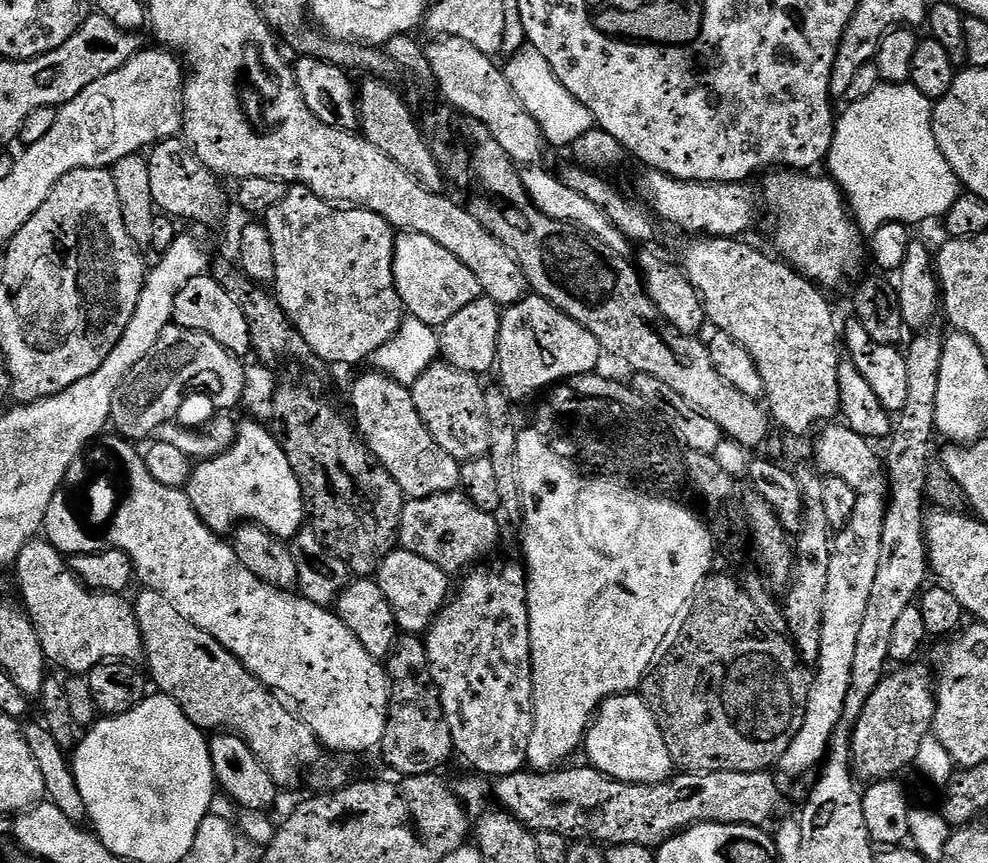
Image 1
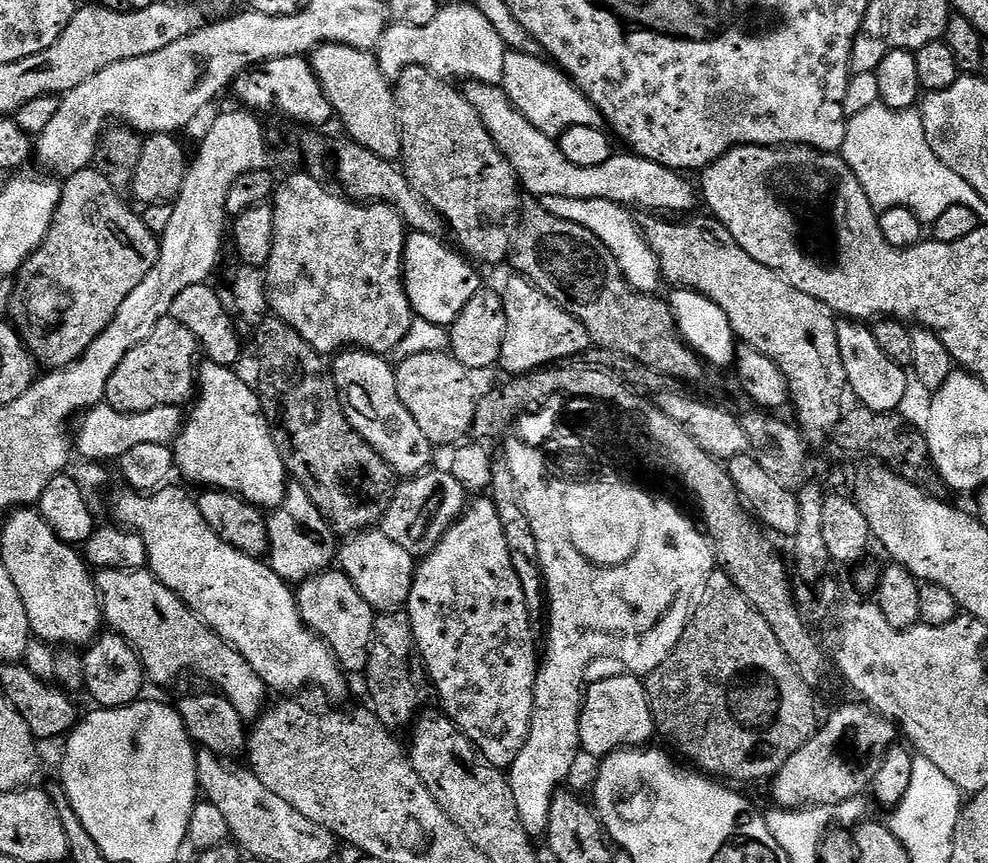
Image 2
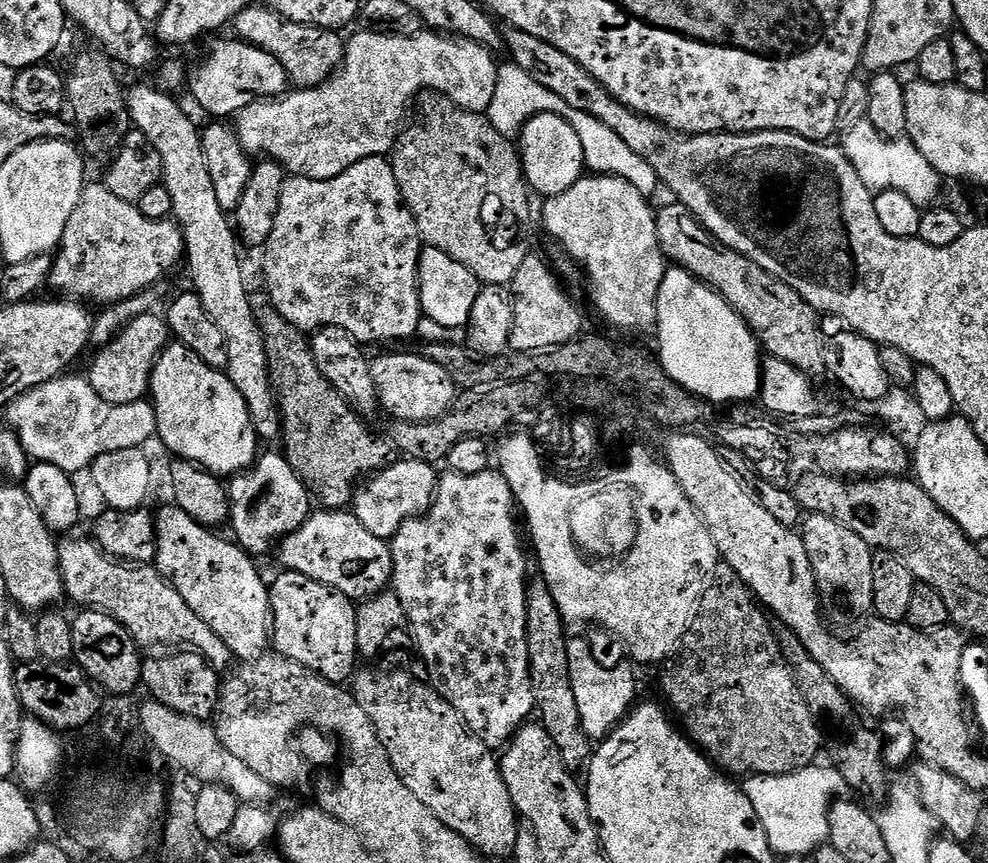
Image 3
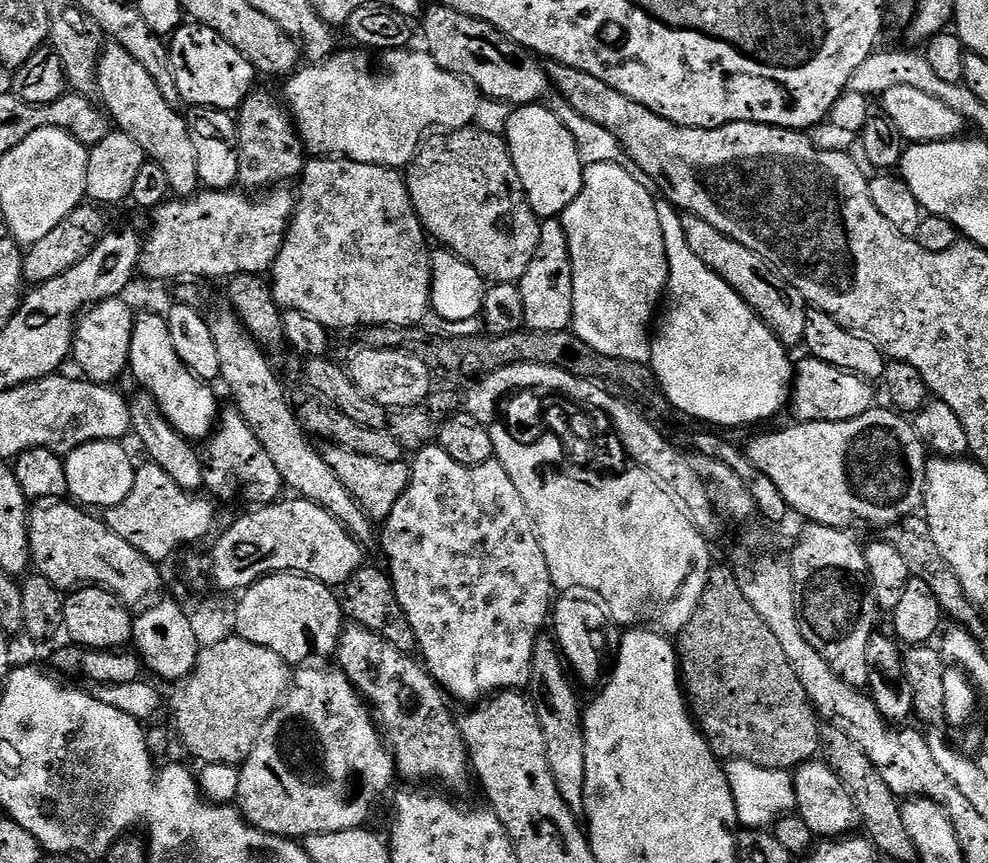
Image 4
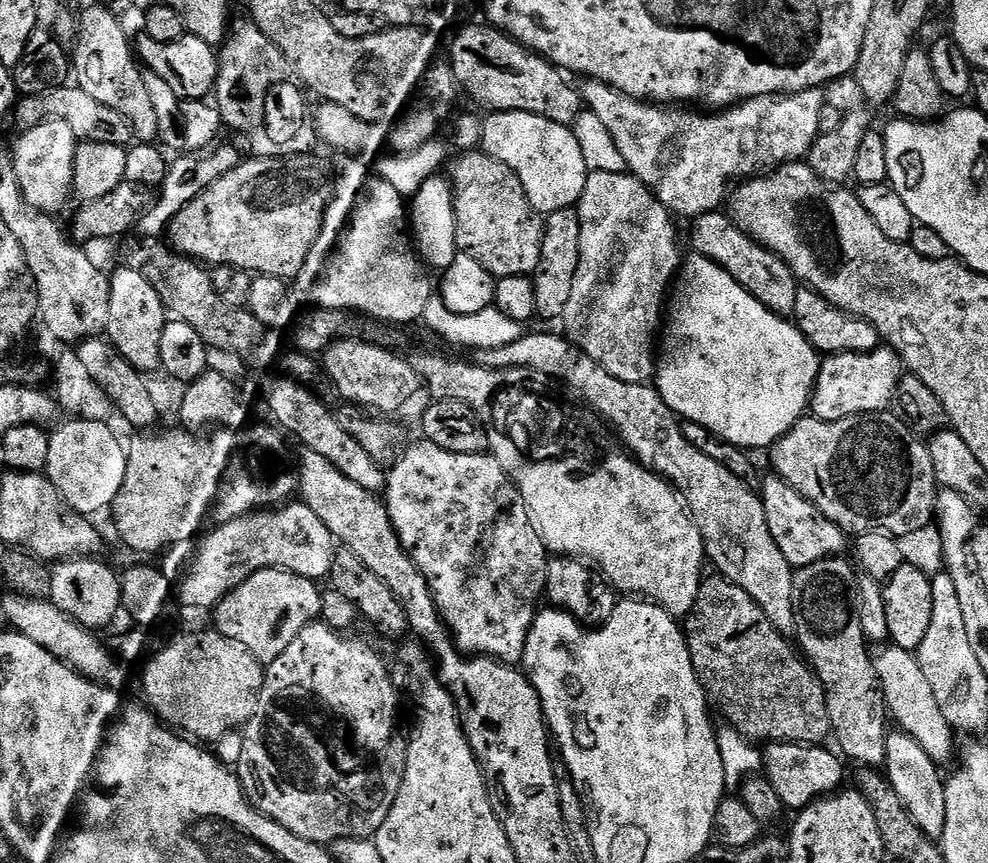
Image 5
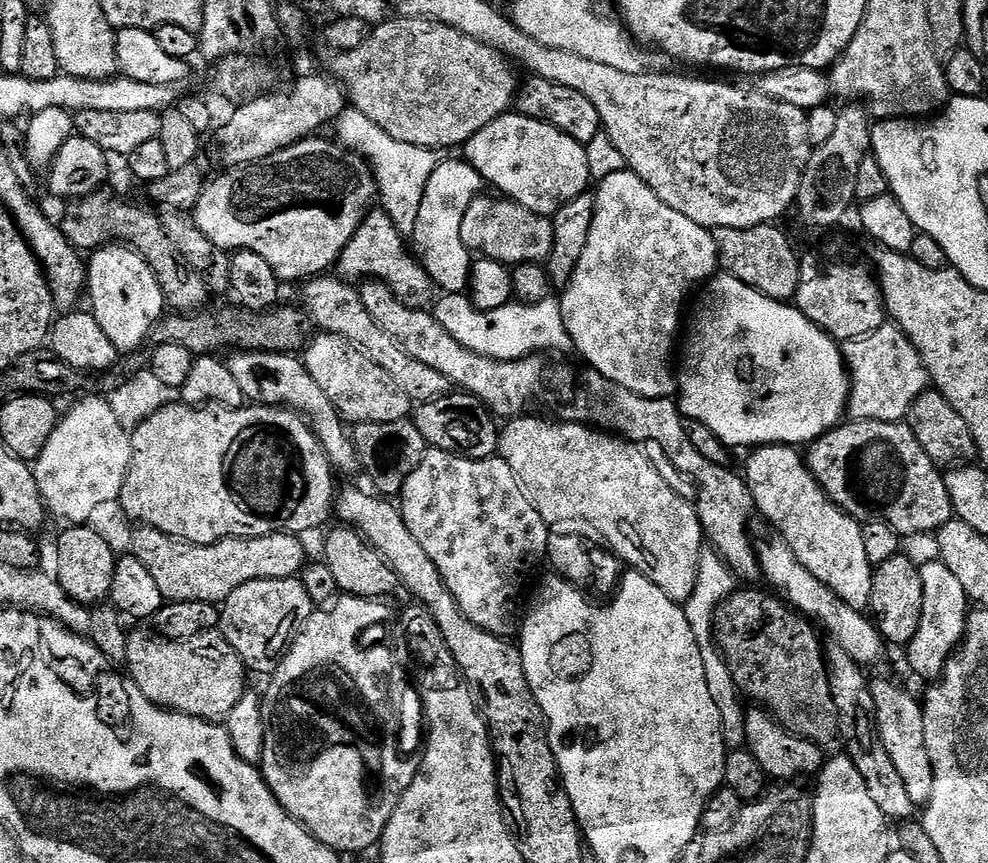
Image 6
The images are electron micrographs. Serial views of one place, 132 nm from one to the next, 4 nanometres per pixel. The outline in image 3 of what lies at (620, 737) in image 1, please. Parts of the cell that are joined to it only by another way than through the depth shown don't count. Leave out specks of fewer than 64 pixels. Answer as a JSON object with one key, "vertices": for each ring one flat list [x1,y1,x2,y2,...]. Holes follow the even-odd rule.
{"vertices":[[569,639,568,657,570,686,574,686,574,699,578,702,578,718,582,722,582,730,586,730,589,740,599,742,622,723,637,703,636,676,624,664,617,668,607,668,600,664,599,658,584,640]]}

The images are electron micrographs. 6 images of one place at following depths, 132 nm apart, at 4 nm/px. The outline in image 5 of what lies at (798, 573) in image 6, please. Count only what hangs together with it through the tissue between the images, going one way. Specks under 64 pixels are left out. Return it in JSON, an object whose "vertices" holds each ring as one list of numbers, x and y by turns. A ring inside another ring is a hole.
{"vertices":[[884,646,877,652,880,653,875,653,874,656,876,676,880,679,880,689,884,692,889,717,899,731,910,734,910,738,914,738,914,742,918,742,918,746,926,750,926,754,937,766,944,766,951,756,953,759,957,751,957,737,950,722,946,722,946,717,942,715,937,700,934,699,934,689,930,687,930,681,926,679,922,666,918,666,916,653,895,646]]}

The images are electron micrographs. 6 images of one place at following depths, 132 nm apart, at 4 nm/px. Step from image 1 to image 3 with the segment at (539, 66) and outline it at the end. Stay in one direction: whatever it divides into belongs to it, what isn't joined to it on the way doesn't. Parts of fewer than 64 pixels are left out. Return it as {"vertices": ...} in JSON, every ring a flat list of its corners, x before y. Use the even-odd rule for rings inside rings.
{"vertices":[[511,62,501,63,496,73,496,85,494,86,494,102,490,102,486,113,488,121,498,130,498,134,509,138,519,137,523,128,536,115,556,114,565,119,574,128,575,133,582,140,582,148,585,151,587,171,601,176,617,176,626,182,633,184,645,198,652,198,658,189,656,171,634,152,610,126,602,126,598,118,586,114,582,110,574,110,574,106,566,106,558,94,546,90,539,82,534,82,526,70,522,70,517,64]]}

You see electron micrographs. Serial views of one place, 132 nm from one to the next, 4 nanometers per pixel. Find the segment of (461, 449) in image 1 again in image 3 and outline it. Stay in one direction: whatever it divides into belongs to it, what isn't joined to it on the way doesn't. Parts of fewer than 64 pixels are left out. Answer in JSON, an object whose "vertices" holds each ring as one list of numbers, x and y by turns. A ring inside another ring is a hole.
{"vertices":[[392,352,371,361,374,390,379,407,392,415,393,421,426,422,437,420,456,403,457,381,438,362,428,360,422,354],[456,383,456,384,455,384]]}

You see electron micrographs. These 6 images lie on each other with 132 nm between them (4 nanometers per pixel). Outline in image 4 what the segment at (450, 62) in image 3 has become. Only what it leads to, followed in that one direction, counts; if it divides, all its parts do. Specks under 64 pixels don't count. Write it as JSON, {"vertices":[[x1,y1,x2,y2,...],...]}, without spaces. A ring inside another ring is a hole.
{"vertices":[[426,50,383,53,384,73,371,72,368,60,359,51,337,51,323,62,313,63,312,68,301,67,287,77,283,99,302,138,305,149,316,158,343,158,363,164,377,164,383,168,407,169,420,151,422,141,430,130,467,128,475,121,482,99,480,92,468,80,450,74,434,62]]}

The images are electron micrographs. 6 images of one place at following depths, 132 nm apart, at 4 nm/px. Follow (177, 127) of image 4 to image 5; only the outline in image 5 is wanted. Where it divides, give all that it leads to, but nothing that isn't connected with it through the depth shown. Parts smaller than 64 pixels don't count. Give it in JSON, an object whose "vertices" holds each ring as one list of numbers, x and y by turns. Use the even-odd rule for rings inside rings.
{"vertices":[[88,8,79,13,74,47,70,52,70,72,75,87,86,90,90,98,110,106,110,110,118,110,118,114,131,122,137,141,152,142,159,137,158,110,150,98,150,90,146,90,144,72,138,63,133,41,132,44,128,41,119,18,110,9]]}

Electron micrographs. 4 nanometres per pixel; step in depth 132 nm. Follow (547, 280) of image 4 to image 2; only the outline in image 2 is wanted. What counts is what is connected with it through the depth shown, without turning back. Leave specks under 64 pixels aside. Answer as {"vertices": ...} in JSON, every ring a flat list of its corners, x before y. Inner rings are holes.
{"vertices":[[519,274,513,277,513,280,502,288,506,306,506,338,502,342,499,367,505,368,509,377,525,376,527,372,533,372,535,368,546,368,549,364,559,364,583,357,593,347,586,326,582,326,582,322,578,322,566,310,562,310,558,302,546,298,546,294,542,294,542,290,535,288,526,277]]}

